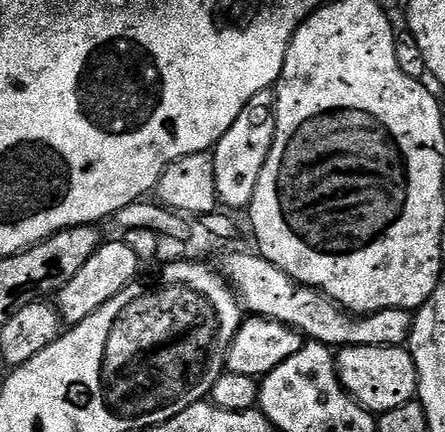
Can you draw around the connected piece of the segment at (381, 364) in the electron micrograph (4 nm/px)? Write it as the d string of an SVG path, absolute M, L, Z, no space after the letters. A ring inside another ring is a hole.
M344 346L336 356L336 373L342 386L367 412L379 414L394 410L406 402L417 399L420 379L416 363L407 347L387 348L386 346Z

